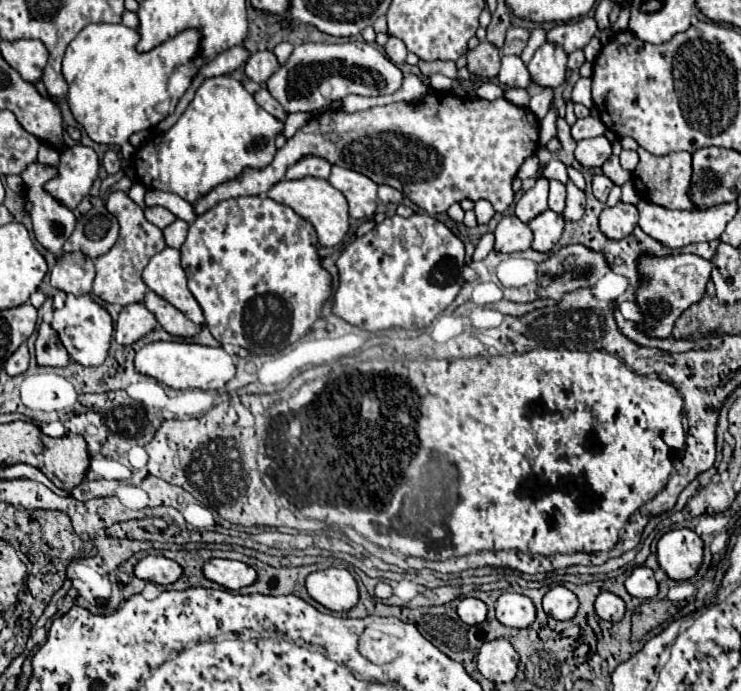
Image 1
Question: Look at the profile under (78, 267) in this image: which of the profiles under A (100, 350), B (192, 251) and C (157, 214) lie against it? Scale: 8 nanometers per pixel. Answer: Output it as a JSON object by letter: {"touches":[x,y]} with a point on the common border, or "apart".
{"A":{"touches":[78,295]},"B":"apart","C":"apart"}

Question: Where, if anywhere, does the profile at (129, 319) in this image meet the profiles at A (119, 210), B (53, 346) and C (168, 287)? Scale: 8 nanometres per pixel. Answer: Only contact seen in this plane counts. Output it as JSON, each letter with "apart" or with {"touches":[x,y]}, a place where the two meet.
{"A":{"touches":[130,303]},"B":"apart","C":"apart"}

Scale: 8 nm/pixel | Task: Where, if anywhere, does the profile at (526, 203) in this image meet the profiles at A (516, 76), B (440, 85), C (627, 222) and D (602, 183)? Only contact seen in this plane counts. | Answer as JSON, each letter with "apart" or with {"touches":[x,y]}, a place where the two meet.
{"A":"apart","B":"apart","C":"apart","D":"apart"}

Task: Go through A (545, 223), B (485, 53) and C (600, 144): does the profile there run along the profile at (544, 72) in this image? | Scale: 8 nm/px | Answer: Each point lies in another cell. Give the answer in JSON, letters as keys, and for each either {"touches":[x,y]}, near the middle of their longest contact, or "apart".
{"A":"apart","B":"apart","C":"apart"}

